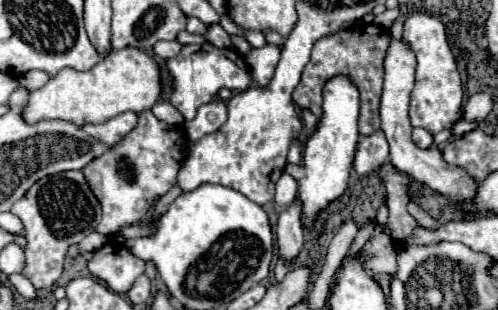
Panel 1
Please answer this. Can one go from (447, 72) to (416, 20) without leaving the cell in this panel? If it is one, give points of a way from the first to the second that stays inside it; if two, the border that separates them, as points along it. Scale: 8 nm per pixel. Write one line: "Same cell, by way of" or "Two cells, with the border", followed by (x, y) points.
Same cell, by way of (445, 73)

